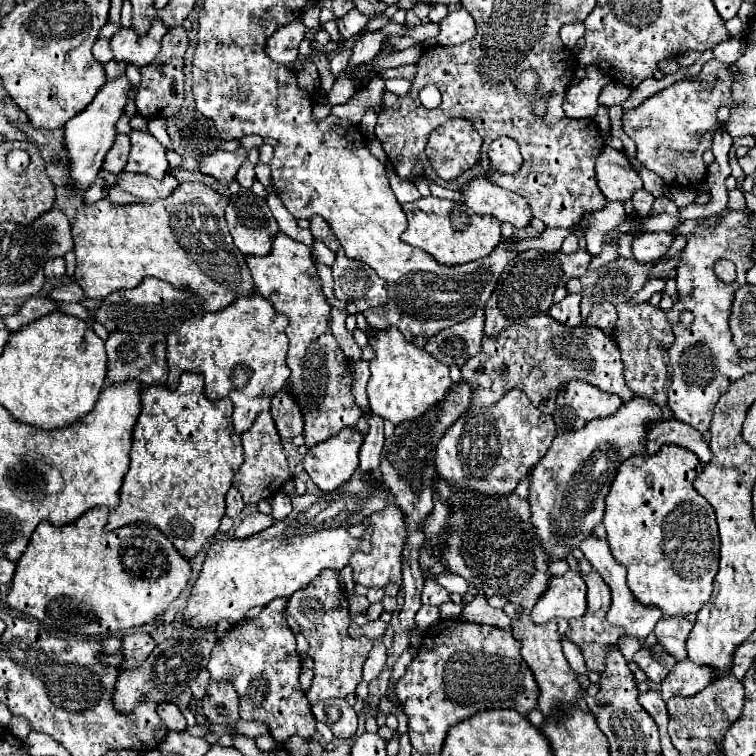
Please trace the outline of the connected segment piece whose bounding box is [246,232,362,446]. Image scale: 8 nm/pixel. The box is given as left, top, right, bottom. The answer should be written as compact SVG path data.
M280 232L276 238L272 238L270 254L246 256L246 264L252 272L258 294L268 298L276 312L290 318L290 324L286 328L286 336L290 340L288 368L292 370L292 394L304 412L306 446L316 446L336 436L342 428L354 428L362 412L350 394L352 372L348 368L346 356L332 336L330 304L322 292L322 280L316 274L310 248Z

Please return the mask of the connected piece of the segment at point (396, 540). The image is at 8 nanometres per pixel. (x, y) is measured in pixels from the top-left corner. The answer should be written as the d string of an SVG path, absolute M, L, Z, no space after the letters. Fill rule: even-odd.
M388 502L388 506L376 514L368 516L368 522L372 524L372 550L368 554L356 552L350 558L350 568L354 572L356 584L362 586L376 586L376 588L386 588L390 582L402 584L402 566L404 566L404 546L408 538L406 522L404 522L404 512L398 510L398 504Z

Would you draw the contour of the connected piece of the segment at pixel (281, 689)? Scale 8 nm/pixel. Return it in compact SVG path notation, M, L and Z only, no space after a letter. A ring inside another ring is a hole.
M276 598L262 609L258 618L236 622L232 630L218 640L206 666L212 680L232 682L240 696L242 720L266 722L272 738L278 742L296 734L312 738L316 732L310 702L298 682L302 658L296 652L296 636L284 620L284 608L286 598Z

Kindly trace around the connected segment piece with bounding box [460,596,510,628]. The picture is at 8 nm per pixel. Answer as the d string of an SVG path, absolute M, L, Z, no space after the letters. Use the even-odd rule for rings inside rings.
M478 596L470 604L466 604L460 618L468 620L468 622L478 622L478 624L492 624L492 626L500 626L500 628L510 628L510 618L504 614L504 610L492 608L484 596Z

